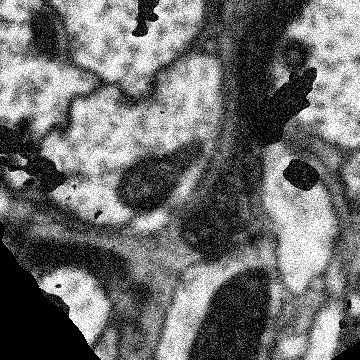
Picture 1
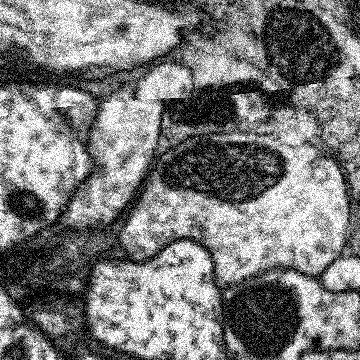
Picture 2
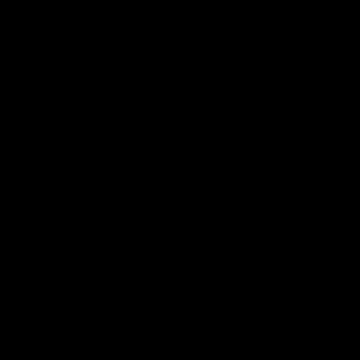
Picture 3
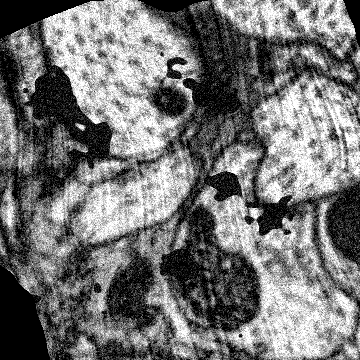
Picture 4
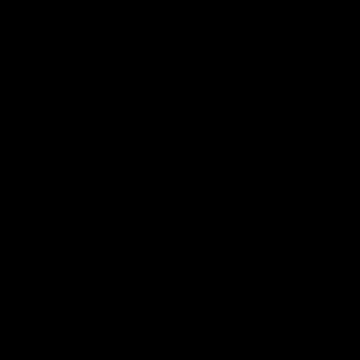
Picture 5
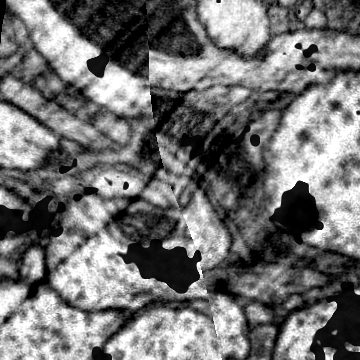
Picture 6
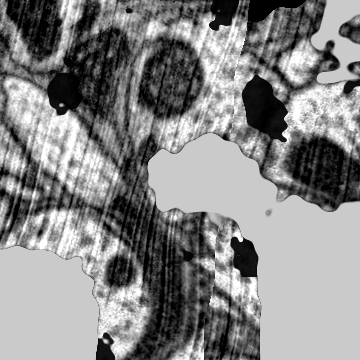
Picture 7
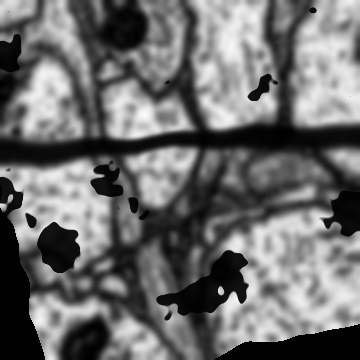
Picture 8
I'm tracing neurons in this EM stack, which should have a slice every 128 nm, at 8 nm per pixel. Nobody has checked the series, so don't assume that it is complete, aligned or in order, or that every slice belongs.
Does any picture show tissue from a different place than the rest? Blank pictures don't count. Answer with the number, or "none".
none

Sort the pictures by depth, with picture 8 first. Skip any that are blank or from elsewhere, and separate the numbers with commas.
8, 6, 1, 7, 4, 2

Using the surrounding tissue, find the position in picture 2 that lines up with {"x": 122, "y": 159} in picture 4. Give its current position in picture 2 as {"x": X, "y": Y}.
{"x": 68, "y": 121}

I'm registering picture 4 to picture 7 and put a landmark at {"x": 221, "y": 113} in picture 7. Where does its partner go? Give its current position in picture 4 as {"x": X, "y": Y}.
{"x": 277, "y": 237}

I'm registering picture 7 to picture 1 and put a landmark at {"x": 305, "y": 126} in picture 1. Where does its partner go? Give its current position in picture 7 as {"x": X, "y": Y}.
{"x": 77, "y": 213}

